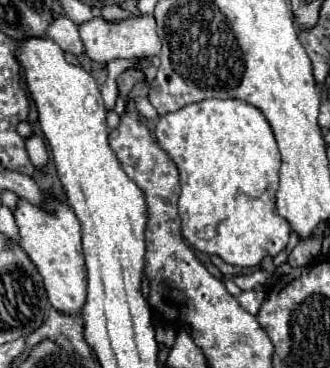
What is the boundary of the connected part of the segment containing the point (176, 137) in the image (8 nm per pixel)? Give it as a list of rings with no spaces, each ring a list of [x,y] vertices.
[[[205,99],[185,105],[175,113],[159,117],[155,137],[161,149],[175,161],[181,175],[179,215],[187,243],[201,253],[219,255],[225,263],[237,267],[255,267],[265,255],[275,257],[285,249],[291,233],[287,219],[277,215],[275,193],[279,187],[281,155],[273,137],[273,129],[265,115],[243,99]]]

